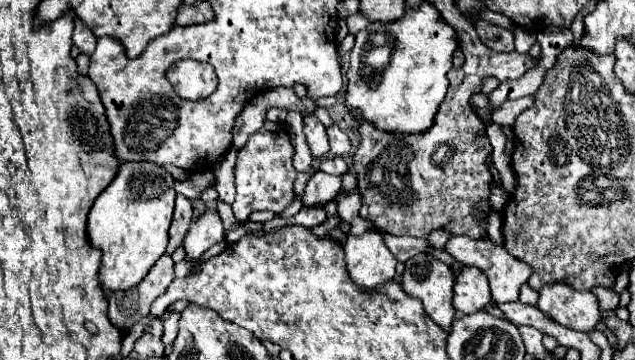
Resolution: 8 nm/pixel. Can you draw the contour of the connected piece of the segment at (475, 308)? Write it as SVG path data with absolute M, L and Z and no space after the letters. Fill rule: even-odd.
M463 268L463 272L457 274L453 292L453 308L463 314L475 314L491 304L487 278L477 268Z

